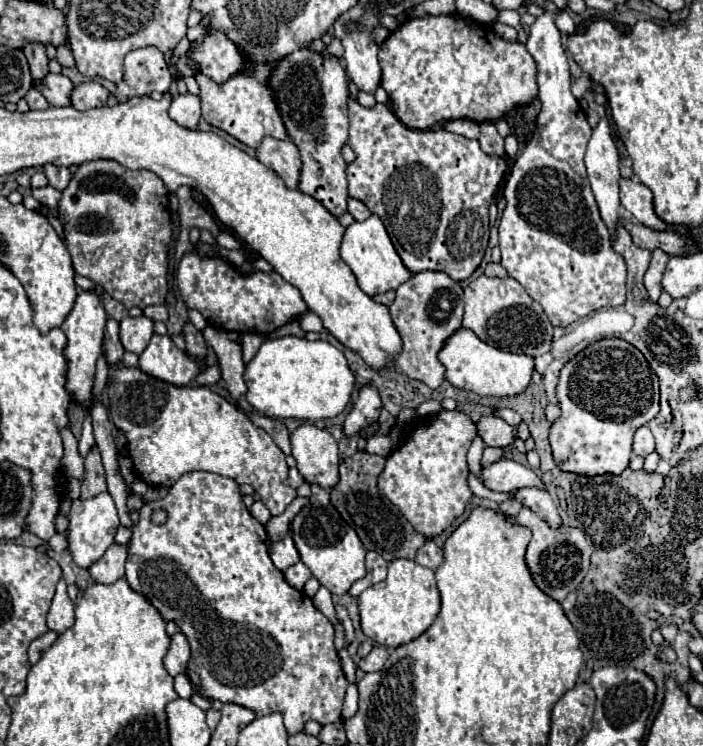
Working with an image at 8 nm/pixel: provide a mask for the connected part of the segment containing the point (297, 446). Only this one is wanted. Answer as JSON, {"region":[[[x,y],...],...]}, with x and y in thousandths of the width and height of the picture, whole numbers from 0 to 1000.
{"region":[[[430,568],[413,584],[415,590],[415,611],[421,614],[421,627],[438,649],[452,649],[455,654],[472,654],[481,646],[481,595],[469,579],[450,574],[447,568]]]}

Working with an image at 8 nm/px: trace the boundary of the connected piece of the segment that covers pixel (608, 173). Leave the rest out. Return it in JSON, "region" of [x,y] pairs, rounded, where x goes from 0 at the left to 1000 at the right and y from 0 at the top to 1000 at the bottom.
{"region":[[[856,158],[853,166],[842,174],[842,185],[836,190],[834,206],[831,206],[831,220],[834,220],[834,231],[836,231],[836,241],[842,249],[842,260],[848,265],[853,290],[859,295],[859,300],[865,303],[868,311],[876,308],[879,295],[882,295],[882,265],[879,265],[879,244],[882,244],[882,228],[879,228],[879,201],[876,193],[871,188],[871,177],[868,177],[868,166],[865,158]]]}

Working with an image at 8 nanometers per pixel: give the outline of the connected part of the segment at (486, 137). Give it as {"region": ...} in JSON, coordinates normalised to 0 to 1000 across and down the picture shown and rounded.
{"region":[[[683,164],[683,185],[680,185],[686,201],[697,209],[711,209],[717,212],[717,185],[708,180],[703,166],[688,166]]]}

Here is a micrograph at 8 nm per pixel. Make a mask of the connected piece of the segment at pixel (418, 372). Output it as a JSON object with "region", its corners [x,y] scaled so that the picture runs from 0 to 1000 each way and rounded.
{"region":[[[603,362],[586,367],[586,373],[563,389],[563,399],[555,410],[560,437],[566,440],[575,461],[572,475],[560,480],[560,493],[583,504],[586,509],[603,512],[612,520],[626,517],[626,512],[632,512],[632,491],[626,491],[620,475],[626,472],[626,464],[632,464],[632,453],[637,453],[637,448],[646,448],[654,440],[657,416],[657,383],[649,375],[643,375],[634,365]]]}

